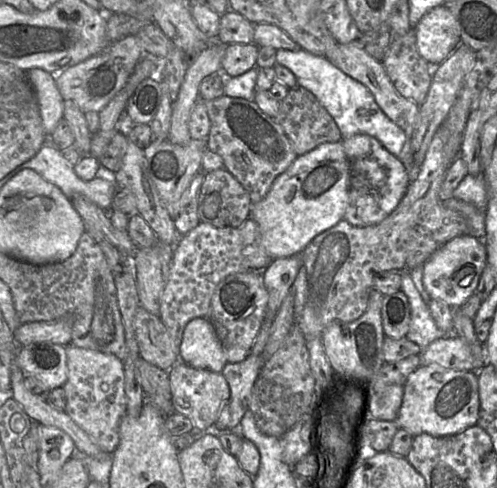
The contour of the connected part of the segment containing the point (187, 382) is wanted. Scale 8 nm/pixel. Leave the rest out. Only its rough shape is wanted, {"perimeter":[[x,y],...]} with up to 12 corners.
{"perimeter":[[178,361],[168,371],[174,411],[215,427],[230,397],[222,373]]}

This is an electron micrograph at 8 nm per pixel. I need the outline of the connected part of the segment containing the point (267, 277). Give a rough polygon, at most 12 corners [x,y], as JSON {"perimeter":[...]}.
{"perimeter":[[301,256],[273,259],[262,271],[274,320],[301,266]]}

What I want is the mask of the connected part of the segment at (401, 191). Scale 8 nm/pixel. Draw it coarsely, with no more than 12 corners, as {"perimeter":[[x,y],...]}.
{"perimeter":[[376,138],[342,139],[349,163],[344,219],[380,223],[409,185]]}

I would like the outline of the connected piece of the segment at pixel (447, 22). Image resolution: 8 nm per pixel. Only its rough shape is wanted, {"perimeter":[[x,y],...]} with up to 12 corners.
{"perimeter":[[445,5],[414,29],[417,50],[439,66],[461,44],[460,25]]}

